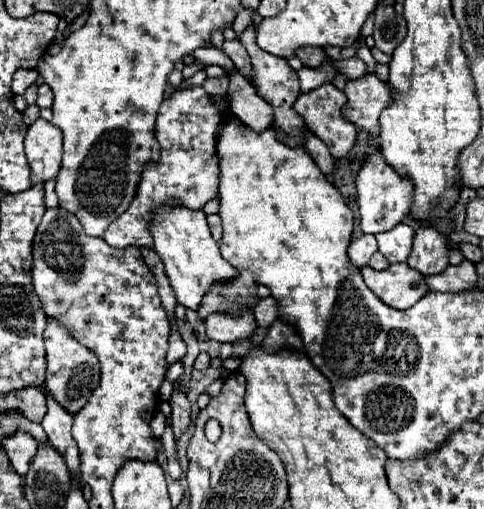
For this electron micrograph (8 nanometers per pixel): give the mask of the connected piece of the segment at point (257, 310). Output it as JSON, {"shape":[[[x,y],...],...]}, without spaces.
{"shape":[[[272,297],[260,299],[260,303],[254,307],[254,317],[258,321],[258,325],[272,325],[278,319],[278,301]]]}

